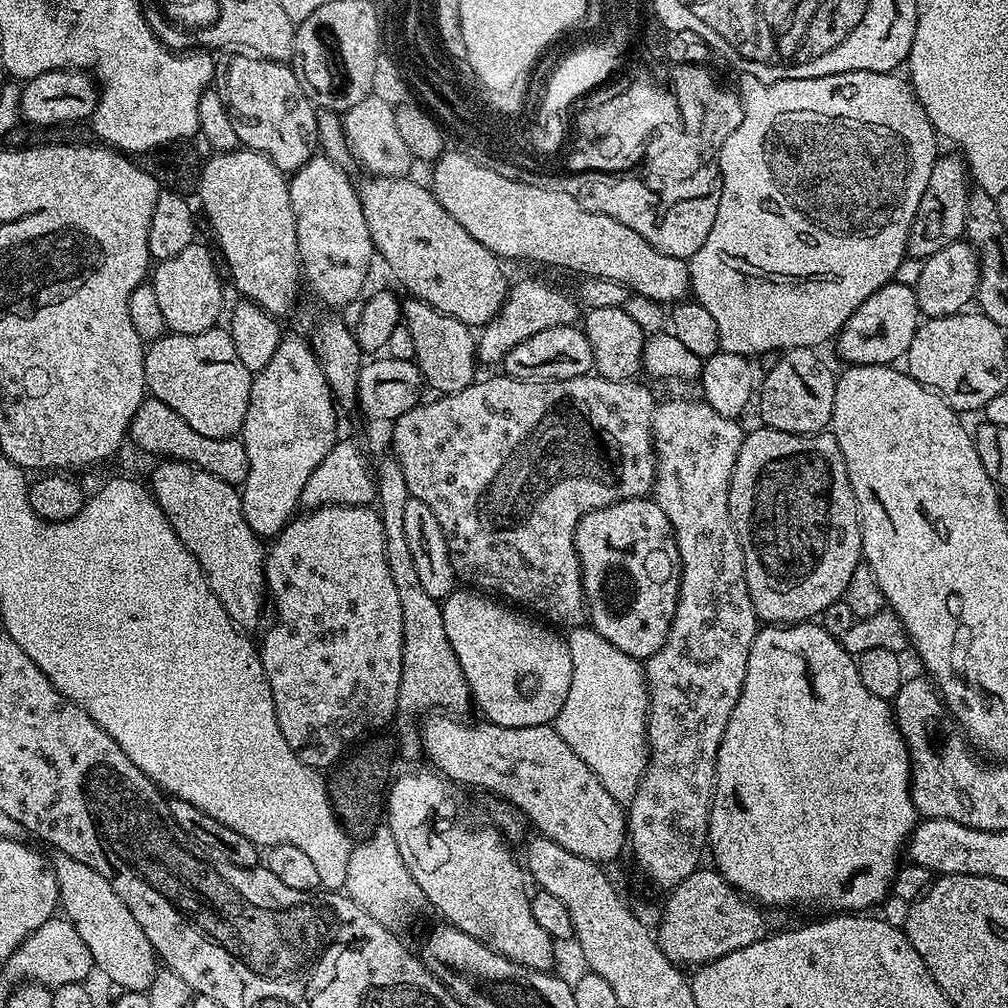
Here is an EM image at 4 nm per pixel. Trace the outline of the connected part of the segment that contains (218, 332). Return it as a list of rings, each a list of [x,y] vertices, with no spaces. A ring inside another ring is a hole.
[[[227,327],[207,328],[204,332],[189,336],[165,334],[151,341],[144,349],[144,369],[147,391],[155,399],[166,402],[166,406],[170,406],[170,410],[174,410],[186,426],[198,430],[198,434],[206,434],[206,438],[226,438],[236,436],[243,429],[253,373],[242,366],[242,358],[238,358],[238,350],[234,350],[234,338]]]

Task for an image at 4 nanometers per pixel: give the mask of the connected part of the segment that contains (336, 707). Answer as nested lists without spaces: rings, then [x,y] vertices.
[[[328,504],[325,508],[313,508],[307,514],[301,515],[299,518],[289,520],[286,527],[283,528],[271,541],[270,547],[267,549],[264,557],[264,582],[266,585],[267,595],[270,597],[270,608],[276,611],[276,617],[272,620],[272,625],[264,632],[264,637],[258,640],[258,651],[260,653],[260,661],[262,662],[262,670],[266,674],[266,678],[270,682],[270,690],[274,698],[274,706],[276,707],[276,717],[278,718],[278,726],[282,730],[282,738],[286,738],[286,746],[290,746],[290,750],[294,750],[296,757],[306,766],[317,770],[331,769],[332,765],[349,751],[361,738],[367,737],[369,734],[375,733],[383,724],[388,724],[392,720],[392,715],[397,715],[398,709],[396,699],[398,698],[398,686],[402,678],[402,646],[404,645],[404,619],[402,618],[402,602],[398,602],[398,590],[394,586],[394,582],[390,579],[390,566],[386,566],[386,542],[384,541],[384,531],[382,530],[382,522],[380,521],[380,513],[372,506],[346,506],[345,504]]]

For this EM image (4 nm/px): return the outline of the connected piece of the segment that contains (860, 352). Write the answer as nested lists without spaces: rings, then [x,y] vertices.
[[[897,282],[882,286],[870,294],[850,314],[850,318],[842,326],[840,335],[835,337],[834,345],[840,351],[840,356],[849,365],[853,364],[887,364],[897,363],[896,359],[907,357],[908,347],[916,333],[916,327],[922,323],[922,313],[918,306],[916,289],[910,285]]]

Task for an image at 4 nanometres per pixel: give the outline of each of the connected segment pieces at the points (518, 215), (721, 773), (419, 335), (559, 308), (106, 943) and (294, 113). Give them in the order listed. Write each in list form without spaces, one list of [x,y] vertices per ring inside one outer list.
[[[455,150],[445,151],[431,168],[430,187],[434,198],[438,198],[440,205],[452,215],[454,222],[462,226],[462,230],[466,230],[466,234],[478,238],[482,246],[505,261],[533,260],[536,264],[549,264],[552,268],[569,268],[572,272],[580,272],[581,277],[614,278],[614,282],[622,282],[633,293],[656,300],[663,306],[671,306],[689,295],[688,260],[679,260],[670,254],[662,254],[662,250],[654,250],[642,234],[630,230],[630,226],[622,226],[622,222],[606,214],[582,210],[571,191],[559,192],[556,186],[540,187],[511,180]]]
[[[819,623],[761,627],[750,646],[750,662],[746,666],[742,694],[734,706],[734,714],[730,714],[730,722],[726,722],[726,734],[722,734],[716,755],[716,787],[712,789],[712,807],[708,810],[706,841],[710,856],[712,852],[711,863],[715,871],[761,906],[773,904],[776,908],[788,908],[791,904],[809,904],[812,908],[829,908],[827,911],[832,914],[860,914],[875,909],[889,895],[892,879],[896,877],[902,860],[902,849],[917,823],[918,813],[912,801],[912,763],[906,742],[896,725],[893,705],[878,698],[878,694],[870,694],[870,690],[862,686],[853,656],[842,647],[837,637],[826,634]]]
[[[408,298],[402,304],[402,324],[408,327],[408,336],[412,339],[414,362],[420,368],[425,385],[433,388],[433,393],[447,394],[461,392],[477,379],[476,373],[476,340],[473,329],[458,322],[458,318],[434,310],[426,302]]]
[[[520,280],[517,284],[515,281],[509,287],[504,305],[498,310],[490,325],[492,356],[496,362],[503,361],[505,354],[514,346],[518,346],[518,342],[526,342],[526,338],[530,338],[530,334],[538,334],[538,330],[550,330],[550,326],[576,324],[578,304],[569,293],[568,296],[540,280]]]
[[[53,851],[50,856],[52,869],[56,872],[56,881],[60,891],[59,907],[63,915],[72,923],[74,930],[78,930],[82,942],[86,942],[86,950],[90,950],[92,963],[112,984],[117,984],[117,989],[126,992],[148,992],[156,983],[156,973],[158,971],[158,957],[150,946],[150,938],[142,934],[142,926],[134,922],[134,914],[126,910],[126,902],[114,894],[114,886],[98,874],[98,870],[90,870],[90,866],[85,866],[78,862],[78,858],[70,858],[70,854],[62,854]]]
[[[255,54],[232,55],[236,56],[219,61],[214,87],[230,114],[239,143],[251,152],[268,156],[280,172],[296,172],[309,158],[317,155],[317,109],[287,63],[261,60]]]

